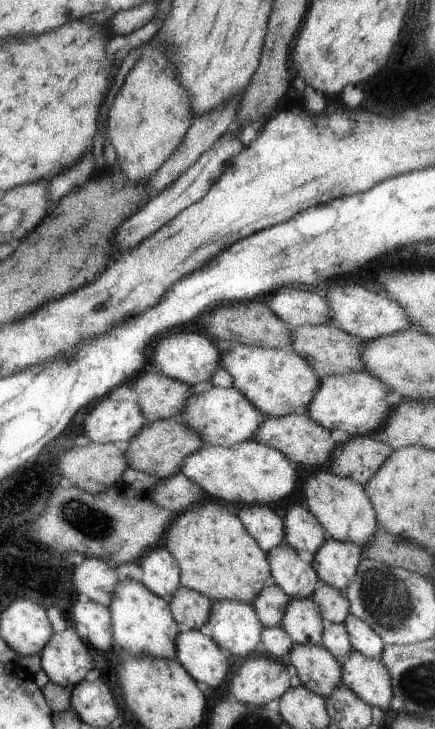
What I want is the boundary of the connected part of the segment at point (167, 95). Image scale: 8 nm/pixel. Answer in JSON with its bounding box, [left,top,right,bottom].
[108,44,192,182]

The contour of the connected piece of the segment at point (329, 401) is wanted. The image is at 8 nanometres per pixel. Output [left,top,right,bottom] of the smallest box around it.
[306,372,391,437]

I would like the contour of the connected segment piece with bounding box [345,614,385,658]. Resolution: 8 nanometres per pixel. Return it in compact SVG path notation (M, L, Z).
M349 614L345 625L354 651L360 652L368 658L379 658L381 656L385 642L366 622Z

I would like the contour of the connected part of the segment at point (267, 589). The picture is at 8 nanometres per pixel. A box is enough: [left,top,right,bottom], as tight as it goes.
[251,583,290,627]

